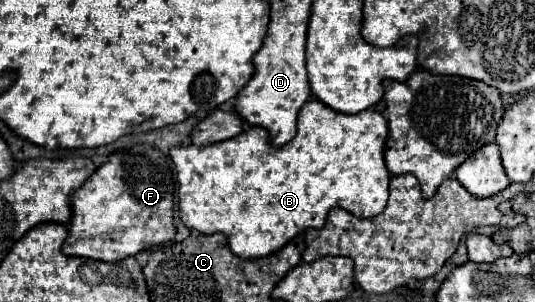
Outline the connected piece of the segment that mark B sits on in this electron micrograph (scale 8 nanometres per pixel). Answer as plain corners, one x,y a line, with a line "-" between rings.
309,100
299,112
297,136
281,148
267,144
267,130
247,128
239,136
211,146
177,146
169,156
179,182
181,222
201,234
221,232
227,236
231,252
239,258
263,258
281,250
307,228
321,228
331,208
349,210
359,218
379,214
389,198
389,170
383,162
383,142
387,140
387,122
375,110
341,114
319,100

